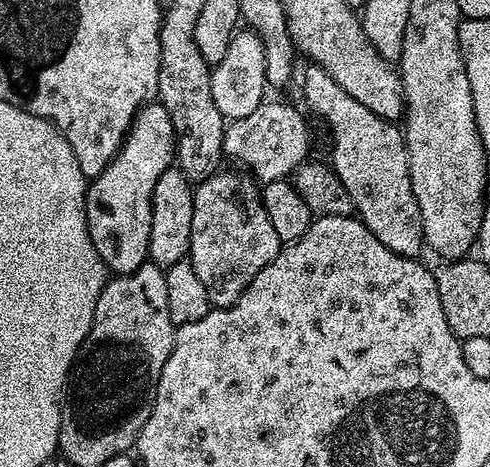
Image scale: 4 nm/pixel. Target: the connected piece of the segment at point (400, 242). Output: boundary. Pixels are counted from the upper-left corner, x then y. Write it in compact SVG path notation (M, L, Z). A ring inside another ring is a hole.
M308 65L304 71L304 99L308 102L307 110L312 110L318 118L324 119L325 125L332 130L330 166L342 181L342 185L346 185L346 193L350 193L354 201L355 214L360 222L368 226L370 233L374 233L374 237L378 237L378 241L382 241L386 249L399 255L419 256L419 251L423 252L426 244L418 213L418 201L414 197L410 181L408 150L404 144L403 130L395 122L378 117L378 113L366 109L366 105L354 101L354 97L350 97L350 93L346 93L346 89L342 89L342 85L338 85L338 81L334 81L334 77L326 73L326 69L315 65Z

